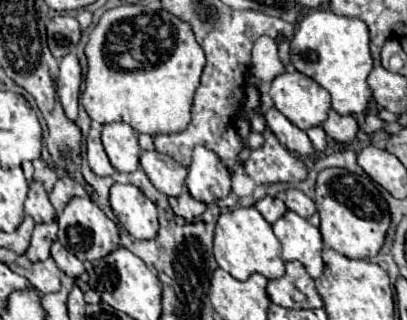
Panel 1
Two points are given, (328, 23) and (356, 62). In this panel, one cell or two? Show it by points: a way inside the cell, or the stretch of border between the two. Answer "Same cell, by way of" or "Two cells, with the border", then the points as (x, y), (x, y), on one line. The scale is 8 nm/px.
Same cell, by way of (352, 57)

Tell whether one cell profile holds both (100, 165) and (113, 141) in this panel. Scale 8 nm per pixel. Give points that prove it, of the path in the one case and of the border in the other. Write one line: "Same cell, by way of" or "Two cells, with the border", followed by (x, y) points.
Two cells, with the border (103, 125), (101, 133), (102, 144), (112, 166), (117, 170), (117, 174)

